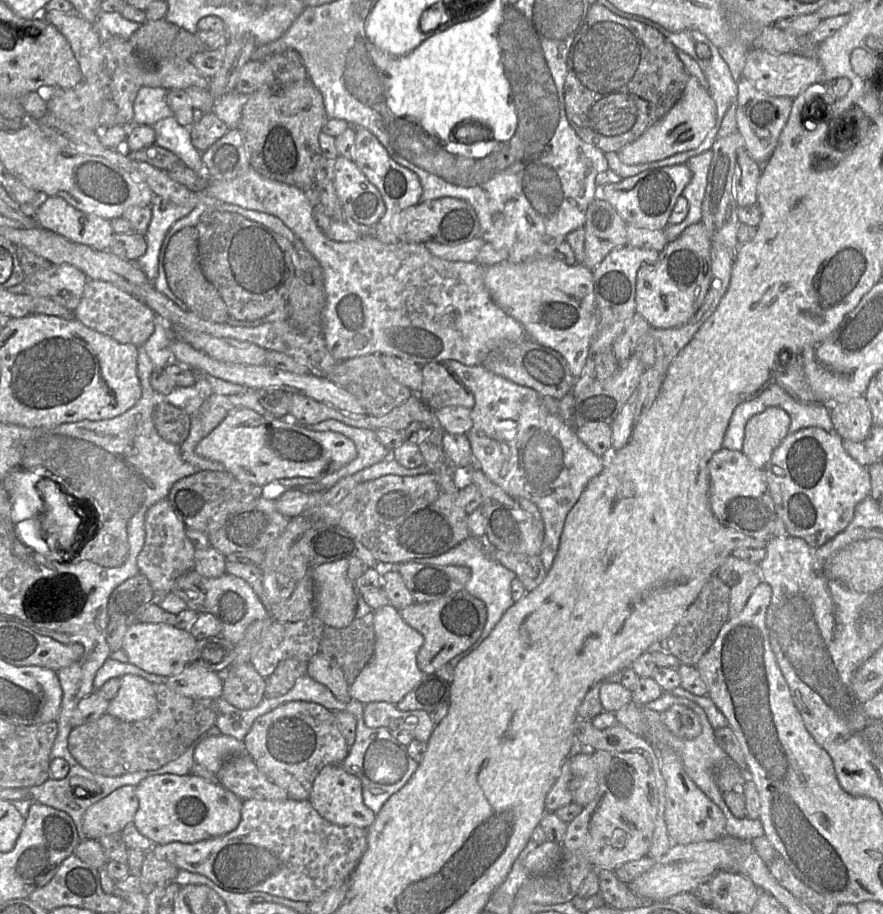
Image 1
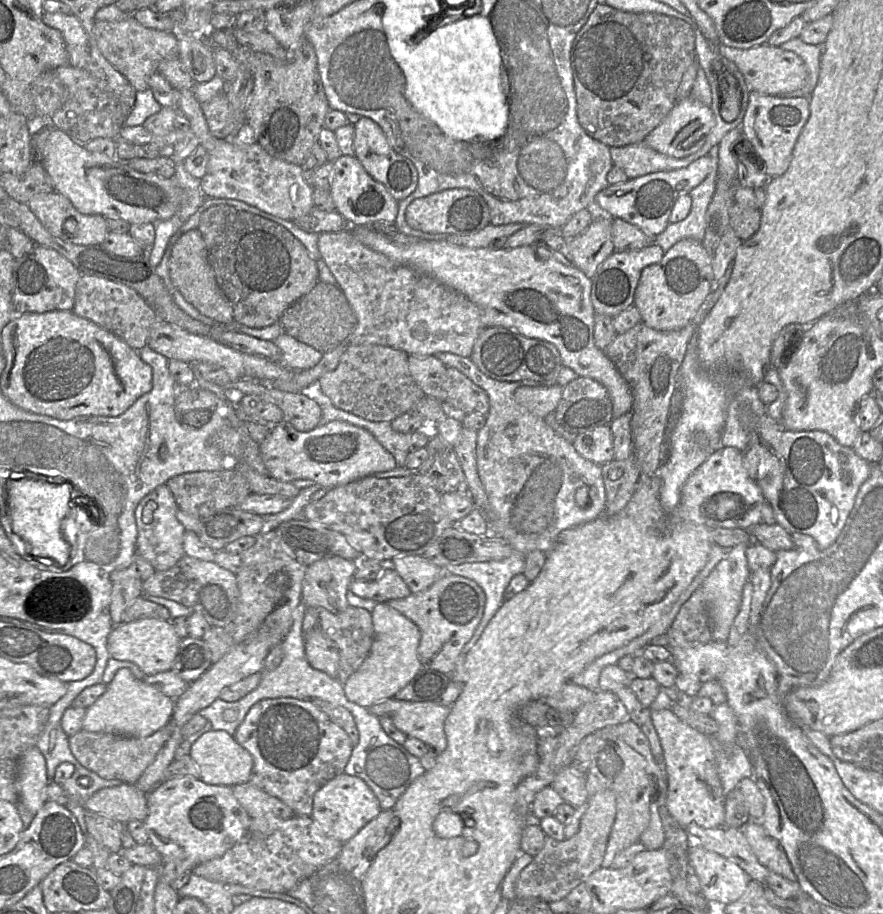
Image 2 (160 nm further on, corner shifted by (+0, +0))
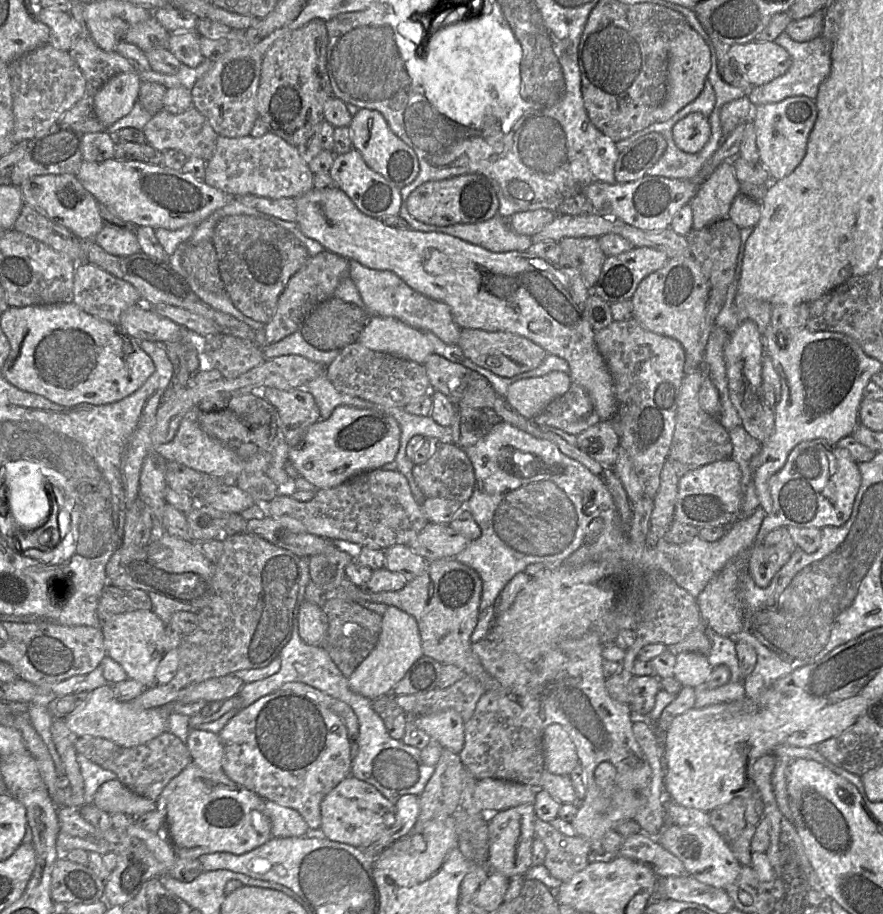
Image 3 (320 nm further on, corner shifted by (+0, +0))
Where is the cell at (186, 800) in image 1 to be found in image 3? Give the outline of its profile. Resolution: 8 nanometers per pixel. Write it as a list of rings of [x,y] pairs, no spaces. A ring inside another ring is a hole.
[[[193,762],[169,781],[155,804],[162,818],[161,836],[171,846],[176,858],[198,859],[217,852],[240,855],[272,838],[271,822],[263,798],[229,779],[223,771],[209,773]]]

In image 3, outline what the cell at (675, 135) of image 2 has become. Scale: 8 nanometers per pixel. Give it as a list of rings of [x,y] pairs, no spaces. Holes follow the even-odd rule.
[[[691,113],[673,126],[673,140],[681,151],[695,154],[705,146],[710,137],[708,118],[700,113]]]

